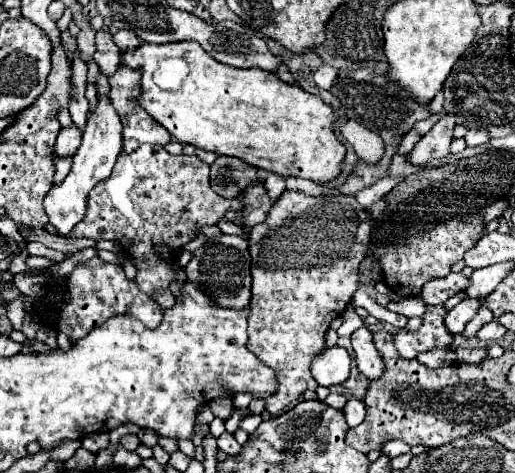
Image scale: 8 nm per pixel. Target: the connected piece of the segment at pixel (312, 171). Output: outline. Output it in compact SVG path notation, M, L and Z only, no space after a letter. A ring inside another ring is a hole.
M176 41L168 45L140 43L136 49L128 49L120 55L120 63L142 73L140 95L136 103L148 111L148 115L168 129L180 143L190 143L218 155L238 157L258 169L272 171L276 175L304 177L310 181L330 181L340 173L340 163L346 155L346 147L334 135L336 115L330 105L308 91L284 83L274 73L260 69L236 69L208 57L196 41Z

